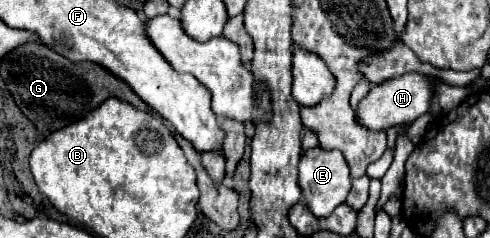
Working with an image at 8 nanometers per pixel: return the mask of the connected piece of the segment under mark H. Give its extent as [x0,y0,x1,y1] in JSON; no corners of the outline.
[356,74,434,130]

